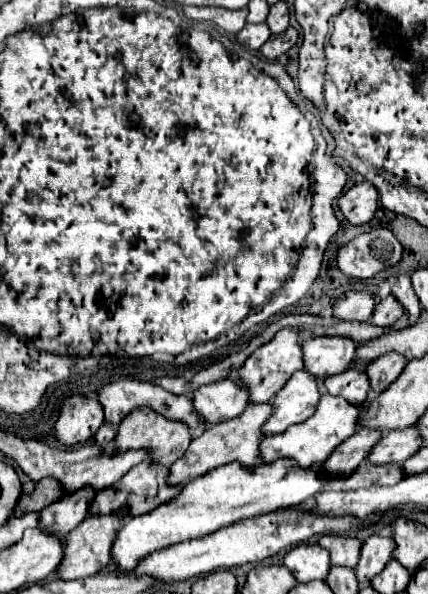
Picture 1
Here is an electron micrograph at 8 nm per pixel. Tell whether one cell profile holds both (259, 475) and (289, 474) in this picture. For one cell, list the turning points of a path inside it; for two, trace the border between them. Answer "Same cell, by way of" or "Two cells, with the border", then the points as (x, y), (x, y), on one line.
Same cell, by way of (289, 486)

